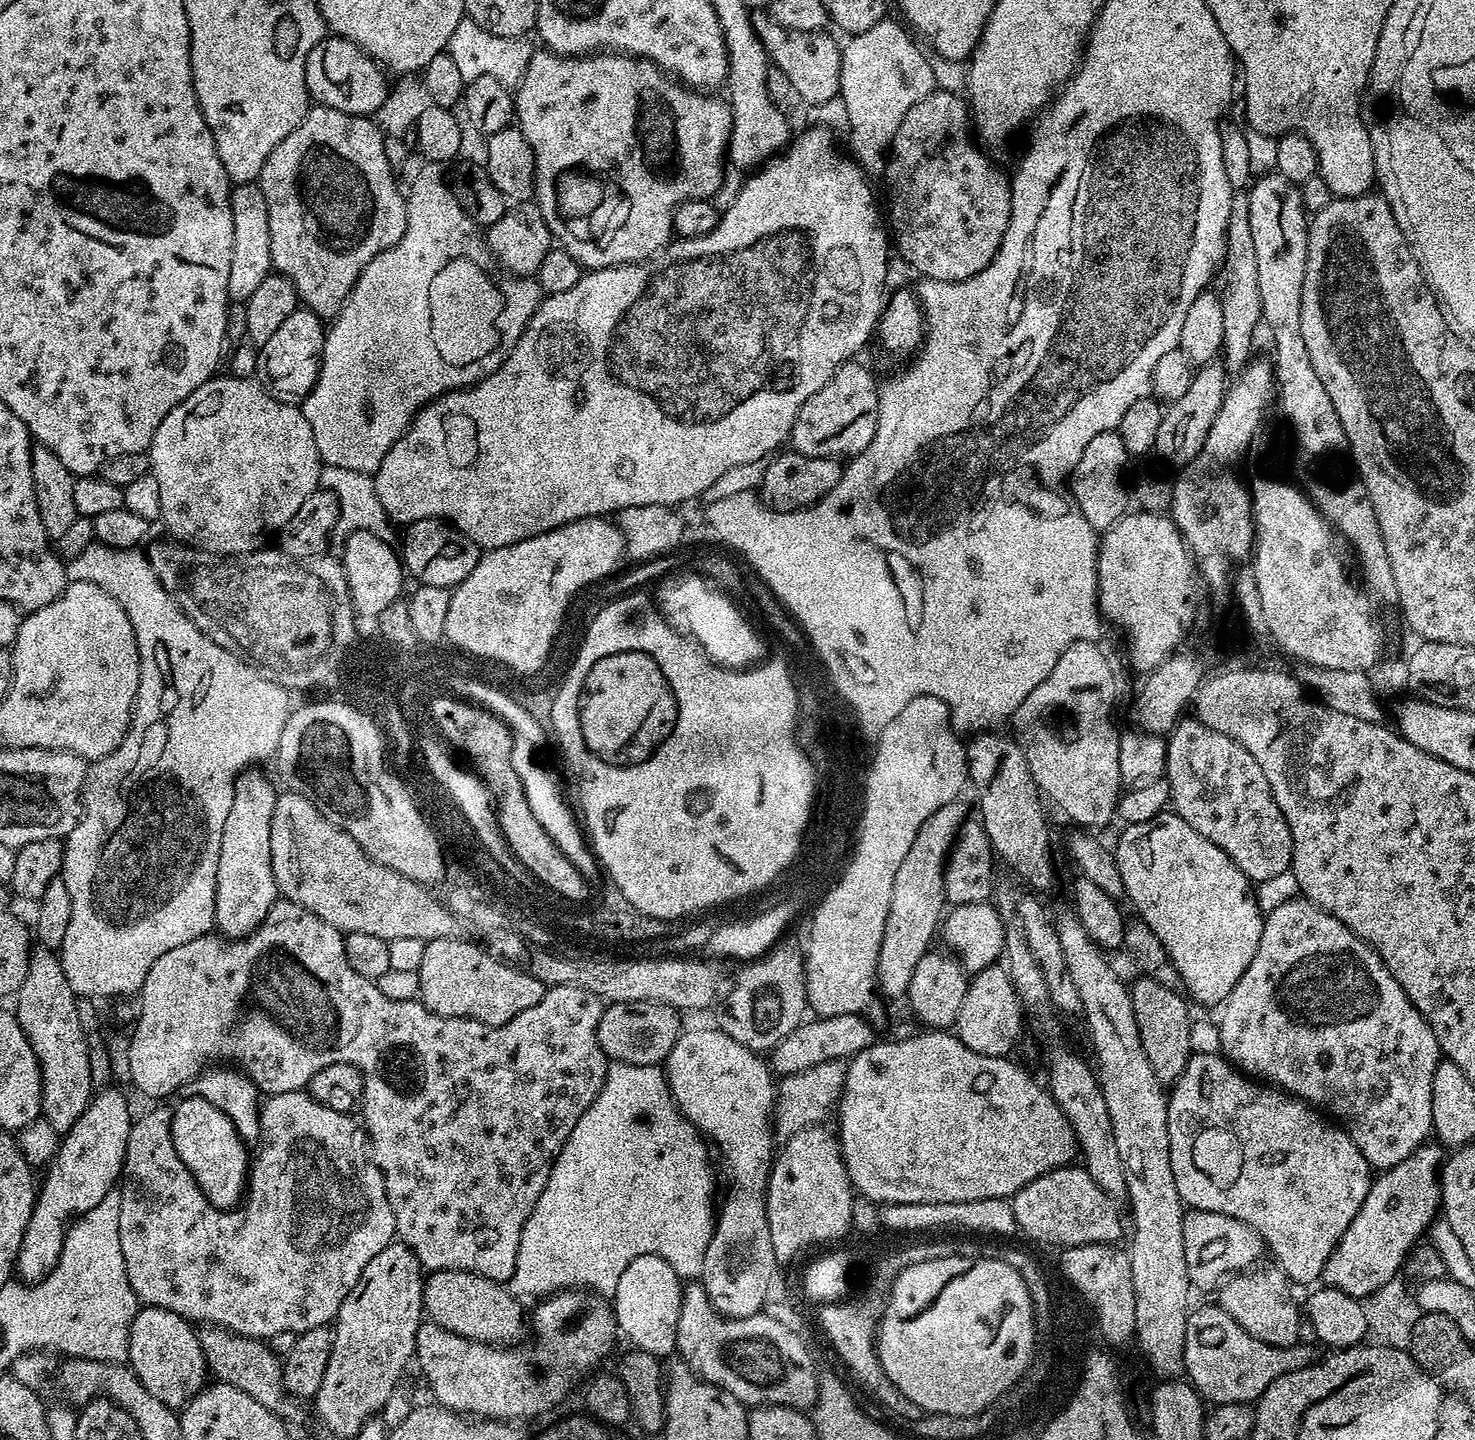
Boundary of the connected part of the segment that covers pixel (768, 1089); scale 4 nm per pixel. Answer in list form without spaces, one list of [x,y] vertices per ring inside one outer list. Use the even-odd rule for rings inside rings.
[[[713,1026],[713,1028],[696,1028],[693,1032],[685,1031],[677,1038],[676,1045],[670,1050],[666,1061],[666,1075],[668,1078],[668,1088],[672,1091],[672,1097],[676,1099],[677,1108],[680,1109],[680,1112],[701,1134],[711,1141],[714,1148],[714,1143],[716,1143],[716,1148],[720,1151],[720,1164],[724,1167],[724,1176],[729,1180],[728,1193],[725,1194],[724,1201],[722,1201],[723,1196],[719,1201],[716,1226],[712,1230],[712,1237],[704,1251],[700,1275],[698,1277],[699,1283],[703,1284],[706,1294],[710,1298],[710,1302],[723,1316],[727,1316],[728,1318],[746,1318],[747,1316],[753,1316],[755,1312],[763,1309],[766,1301],[769,1299],[770,1293],[768,1293],[768,1287],[772,1284],[772,1271],[778,1268],[778,1261],[774,1254],[774,1246],[770,1246],[770,1226],[766,1222],[766,1206],[764,1205],[764,1195],[768,1189],[768,1171],[772,1169],[774,1159],[774,1144],[772,1148],[772,1140],[774,1141],[774,1120],[772,1115],[776,1102],[774,1072],[766,1063],[763,1055],[751,1052],[746,1046],[734,1042],[734,1038],[727,1036],[719,1027]]]

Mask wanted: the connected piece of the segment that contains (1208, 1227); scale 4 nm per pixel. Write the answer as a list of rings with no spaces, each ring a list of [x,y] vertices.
[[[1193,1208],[1185,1211],[1181,1224],[1182,1250],[1186,1256],[1186,1270],[1193,1289],[1215,1289],[1225,1278],[1251,1269],[1259,1261],[1256,1259],[1265,1255],[1264,1239],[1238,1218]]]

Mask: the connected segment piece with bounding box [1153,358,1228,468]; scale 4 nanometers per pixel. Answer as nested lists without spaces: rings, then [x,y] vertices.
[[[1215,358],[1201,365],[1194,373],[1190,387],[1181,398],[1171,401],[1164,411],[1162,423],[1157,431],[1153,451],[1162,459],[1178,466],[1189,465],[1199,456],[1205,444],[1206,434],[1221,409],[1227,392],[1228,375],[1223,361]]]

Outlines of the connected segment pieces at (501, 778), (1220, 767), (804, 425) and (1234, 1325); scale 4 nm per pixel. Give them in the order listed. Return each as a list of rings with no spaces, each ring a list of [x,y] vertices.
[[[449,694],[441,695],[437,700],[435,697],[431,701],[430,719],[441,737],[461,757],[464,755],[469,760],[467,763],[484,781],[488,791],[492,793],[496,821],[506,838],[506,846],[510,846],[514,858],[518,858],[518,862],[522,866],[531,869],[531,872],[540,876],[540,880],[547,881],[552,888],[563,892],[565,896],[584,896],[584,893],[590,890],[590,885],[582,878],[582,874],[578,874],[573,863],[566,858],[566,855],[562,854],[562,850],[554,844],[554,840],[550,838],[549,834],[546,834],[545,828],[537,821],[532,807],[526,800],[522,779],[512,765],[513,736],[508,724],[477,703],[457,699]]]
[[[1195,718],[1177,720],[1175,728],[1167,733],[1166,743],[1168,749],[1164,771],[1171,811],[1190,822],[1190,826],[1194,826],[1202,838],[1214,842],[1214,846],[1225,852],[1230,862],[1234,862],[1234,866],[1238,866],[1238,870],[1242,870],[1249,880],[1259,882],[1289,871],[1292,866],[1290,826],[1286,826],[1286,818],[1282,810],[1278,810],[1278,802],[1274,802],[1270,782],[1266,782],[1266,774],[1262,774],[1262,766],[1254,762],[1250,750],[1234,742],[1234,738],[1218,734],[1218,730],[1210,730]]]
[[[856,358],[849,360],[818,394],[810,394],[810,398],[802,402],[802,410],[798,410],[798,418],[794,418],[791,451],[810,458],[851,458],[870,446],[870,438],[874,438],[874,430],[878,430],[880,389],[871,370],[860,362]]]
[[[1216,1302],[1193,1307],[1186,1318],[1184,1372],[1192,1387],[1213,1405],[1251,1405],[1279,1376],[1297,1372],[1313,1363],[1317,1359],[1316,1351],[1313,1345],[1299,1342],[1288,1348],[1270,1346],[1246,1334],[1246,1330],[1242,1330],[1242,1326],[1238,1326],[1238,1322],[1234,1322]]]

